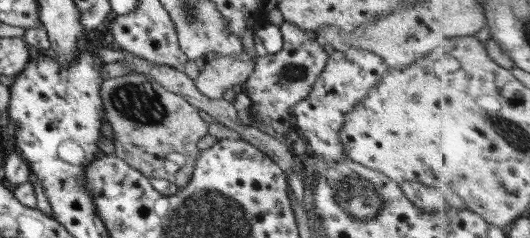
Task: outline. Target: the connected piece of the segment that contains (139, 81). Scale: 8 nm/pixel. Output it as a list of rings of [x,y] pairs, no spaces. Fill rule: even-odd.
[[[138,72],[102,81],[100,96],[106,120],[114,130],[115,155],[147,178],[166,179],[180,189],[188,185],[199,156],[198,141],[208,136],[209,124],[200,117],[199,109],[190,105],[181,95],[166,90],[152,76]]]

